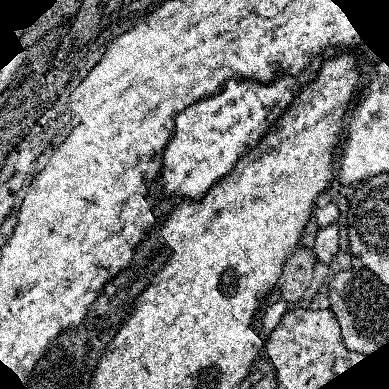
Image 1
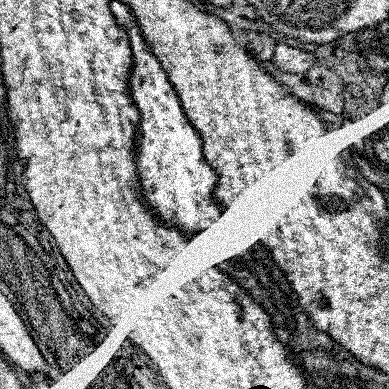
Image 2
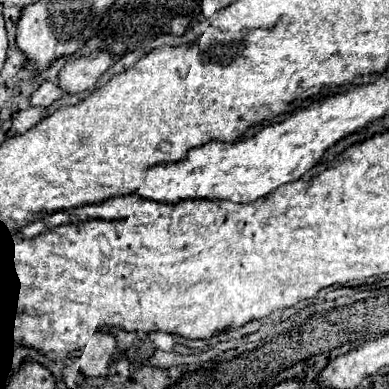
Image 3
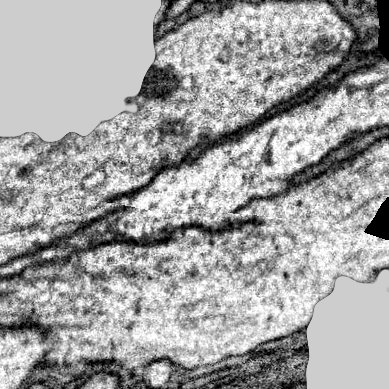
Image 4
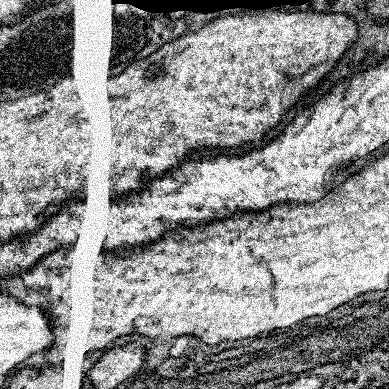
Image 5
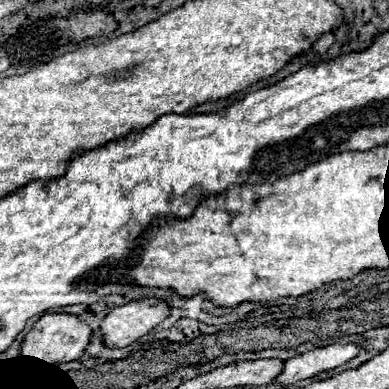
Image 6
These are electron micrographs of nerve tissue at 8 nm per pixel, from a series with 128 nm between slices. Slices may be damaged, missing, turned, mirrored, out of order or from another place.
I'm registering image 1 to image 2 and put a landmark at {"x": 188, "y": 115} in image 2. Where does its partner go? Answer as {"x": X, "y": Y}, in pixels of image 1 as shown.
{"x": 245, "y": 159}

